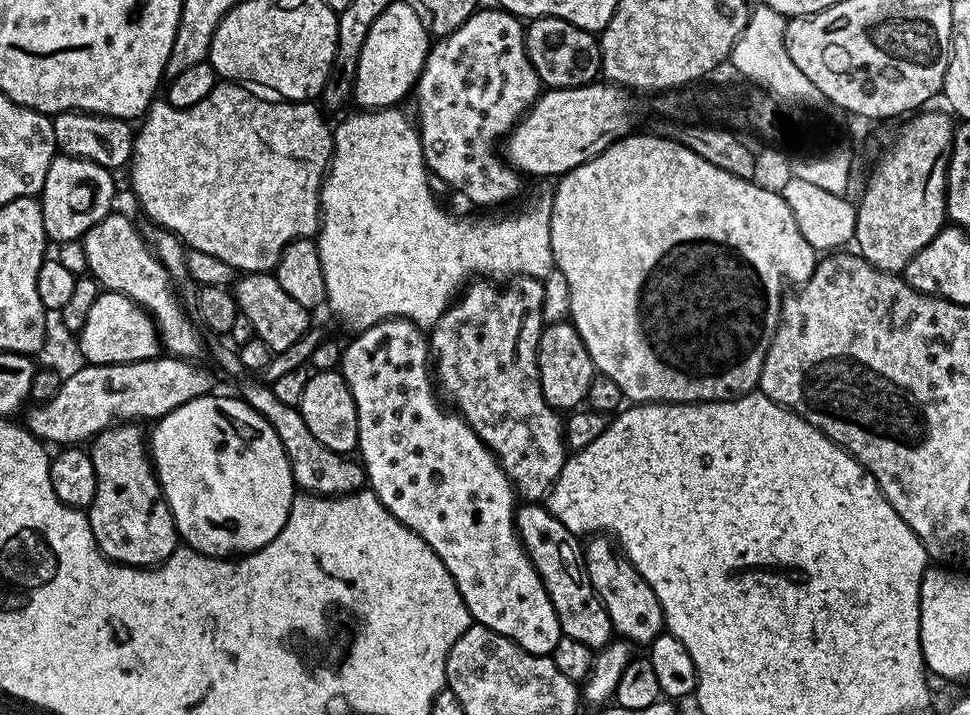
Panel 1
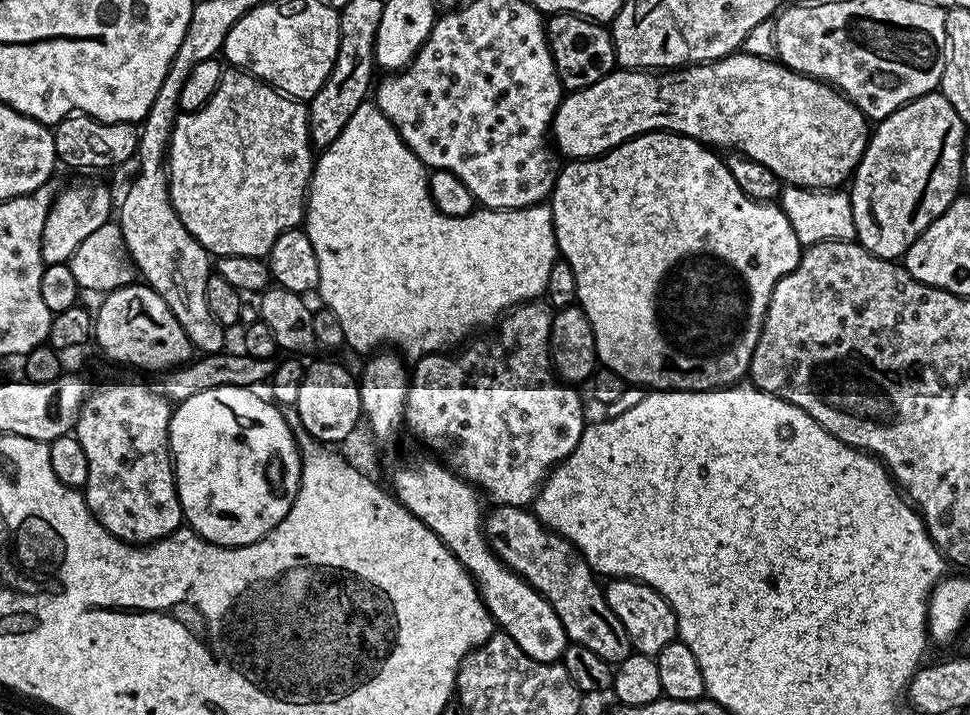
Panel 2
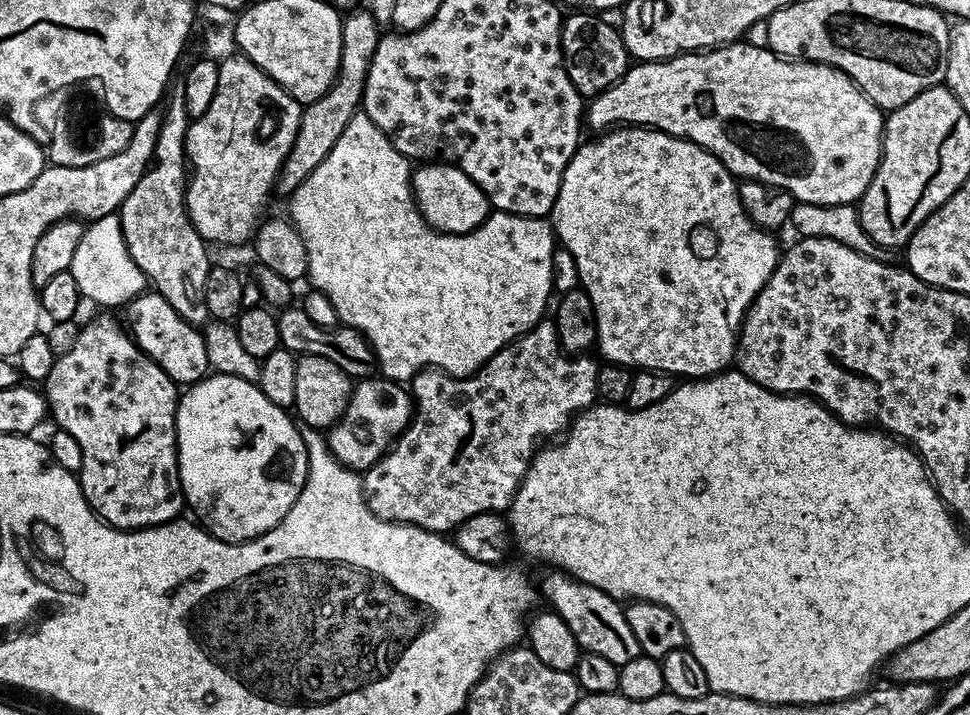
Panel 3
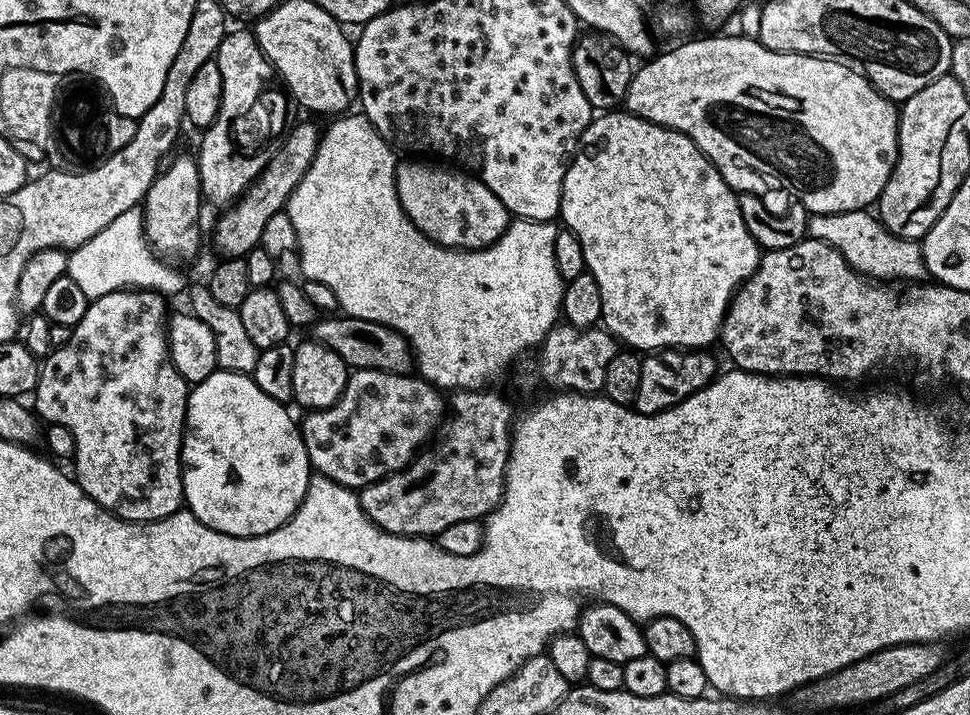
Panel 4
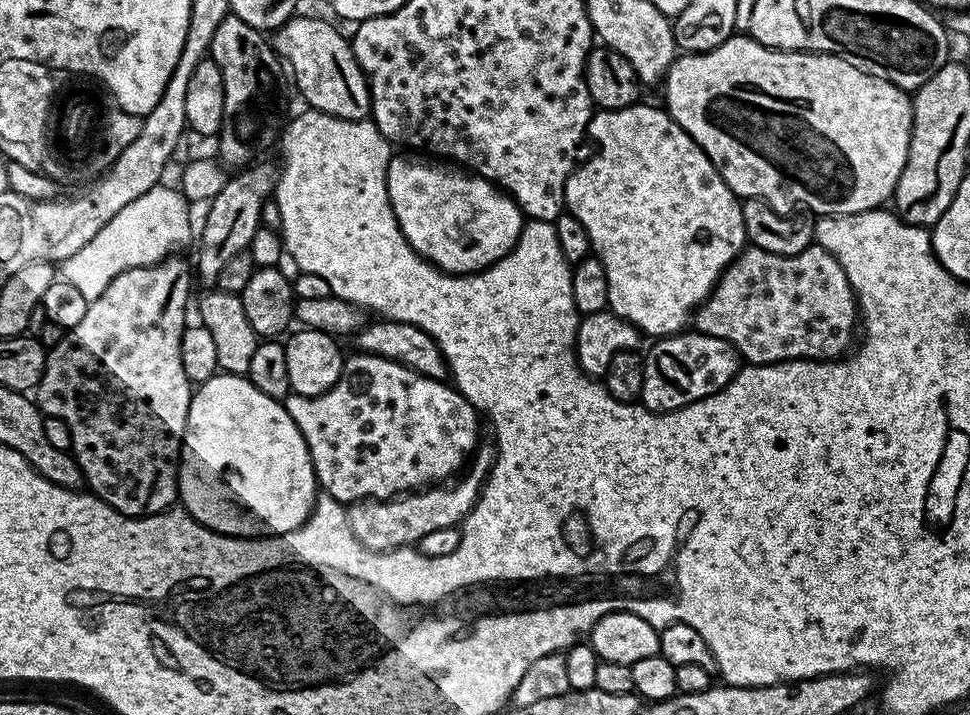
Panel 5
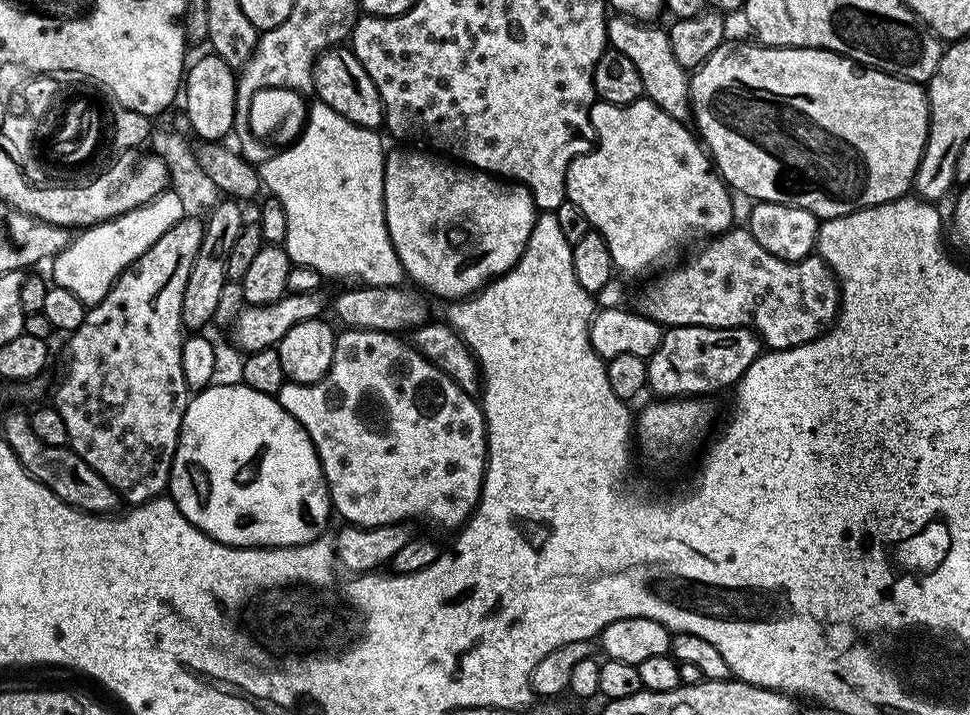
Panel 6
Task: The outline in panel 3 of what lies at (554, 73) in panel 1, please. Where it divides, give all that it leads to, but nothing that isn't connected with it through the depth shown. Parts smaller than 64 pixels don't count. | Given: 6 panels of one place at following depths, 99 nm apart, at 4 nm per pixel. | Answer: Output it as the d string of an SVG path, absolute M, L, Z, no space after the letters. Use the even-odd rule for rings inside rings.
M576 10L573 13L573 16L564 16L564 25L560 31L564 65L570 82L581 96L591 98L614 86L614 82L618 82L628 73L630 57L615 23L607 24L600 17L603 15L593 14L588 10Z

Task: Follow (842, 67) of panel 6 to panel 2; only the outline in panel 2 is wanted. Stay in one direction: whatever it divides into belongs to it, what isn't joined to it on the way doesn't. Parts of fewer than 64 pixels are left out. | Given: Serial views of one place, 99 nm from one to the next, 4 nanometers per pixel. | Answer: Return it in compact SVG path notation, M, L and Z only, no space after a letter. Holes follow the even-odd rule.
M737 50L730 56L723 56L721 60L668 70L663 74L656 70L617 70L611 72L606 78L602 78L602 82L594 82L594 86L569 91L556 107L550 136L554 141L555 151L561 157L563 157L562 155L568 156L564 158L574 161L593 160L594 157L602 156L610 149L617 148L624 140L632 140L635 136L641 136L643 132L659 131L677 132L680 136L688 136L692 140L699 140L701 144L711 146L713 149L721 150L720 148L724 148L723 150L739 152L742 156L754 158L754 162L762 162L762 166L774 170L774 174L785 185L798 188L815 188L817 190L836 190L849 183L852 173L855 172L858 162L866 150L870 135L870 121L868 117L860 113L858 106L854 106L851 100L833 85L825 84L822 80L816 80L813 76L804 76L801 72L793 72L792 69L775 59L752 56L746 51Z

